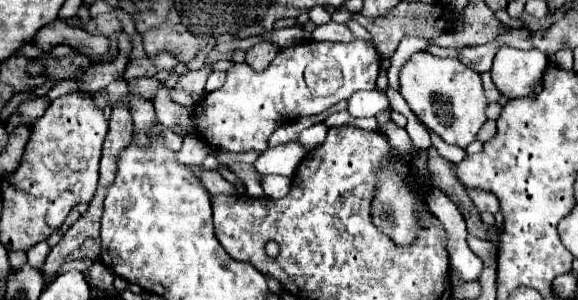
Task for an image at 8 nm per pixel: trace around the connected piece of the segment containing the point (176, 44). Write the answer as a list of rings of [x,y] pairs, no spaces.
[[[165,21],[159,27],[147,29],[143,35],[143,47],[149,57],[161,53],[161,51],[177,51],[179,61],[191,61],[201,49],[203,49],[203,39],[191,35],[187,27],[175,21]]]

